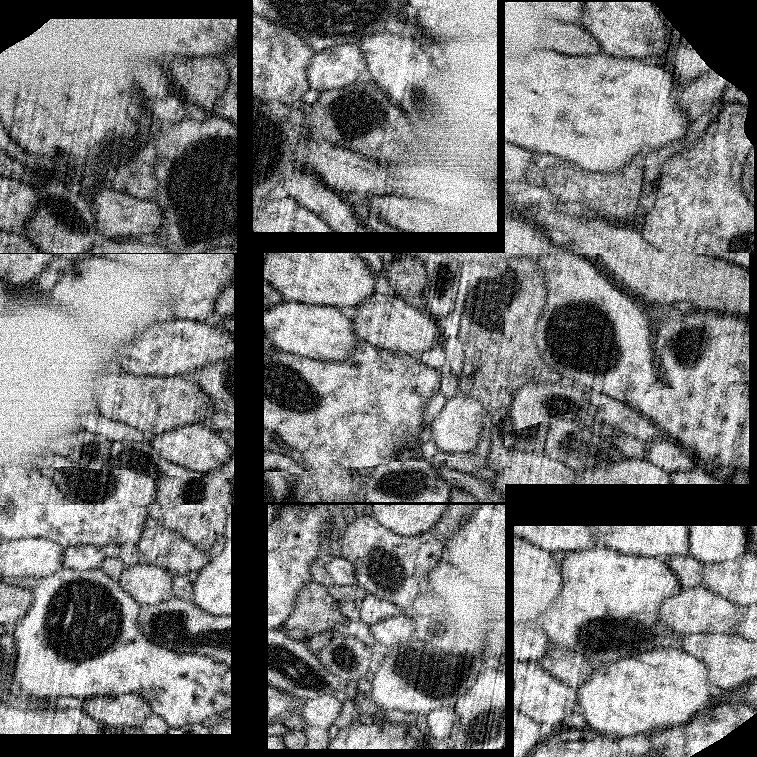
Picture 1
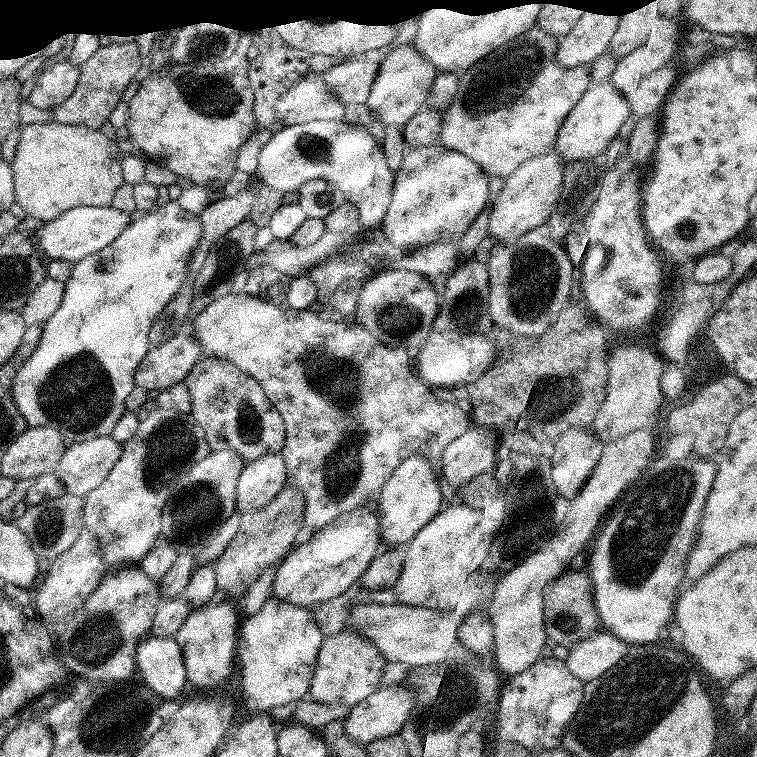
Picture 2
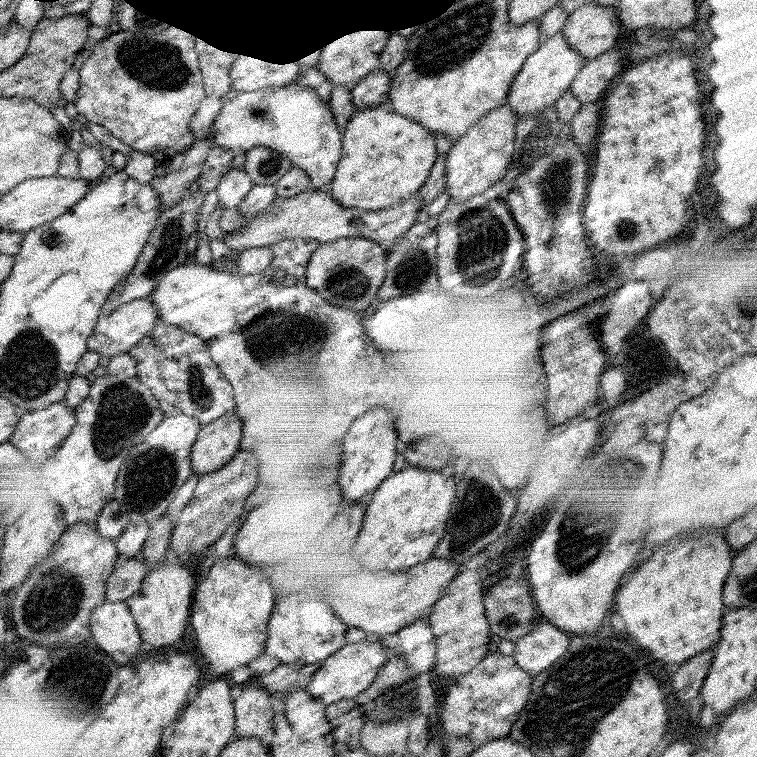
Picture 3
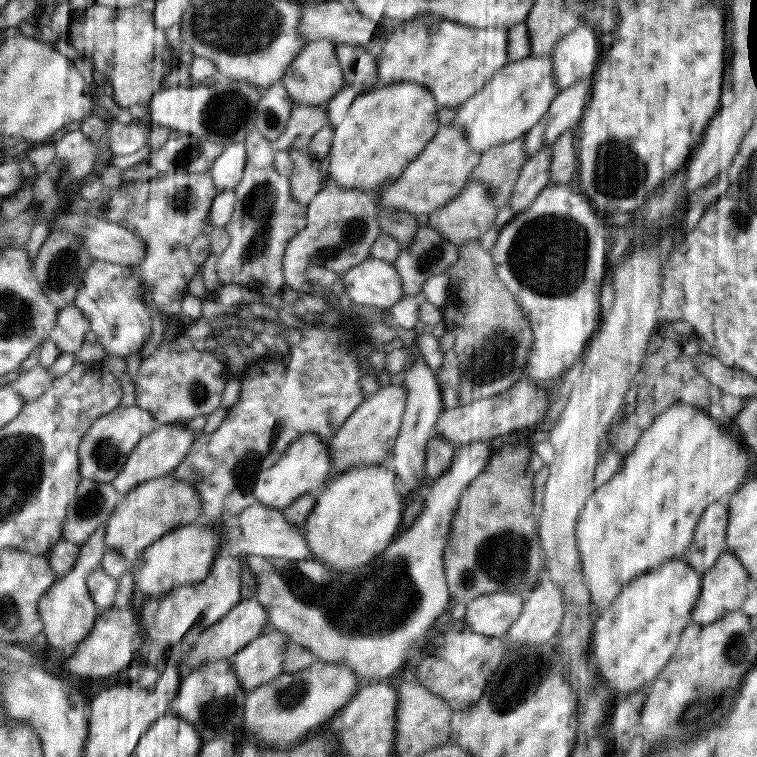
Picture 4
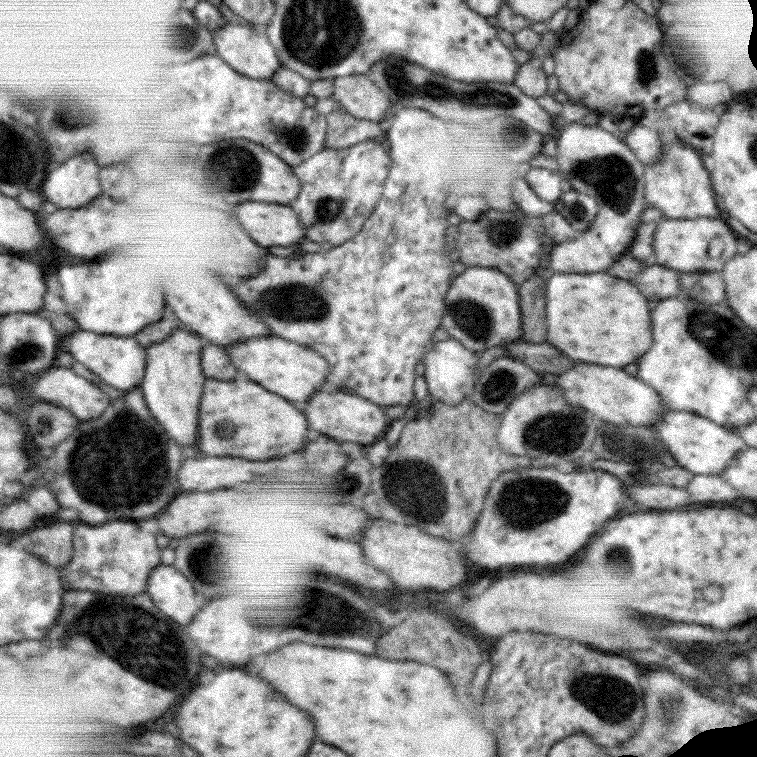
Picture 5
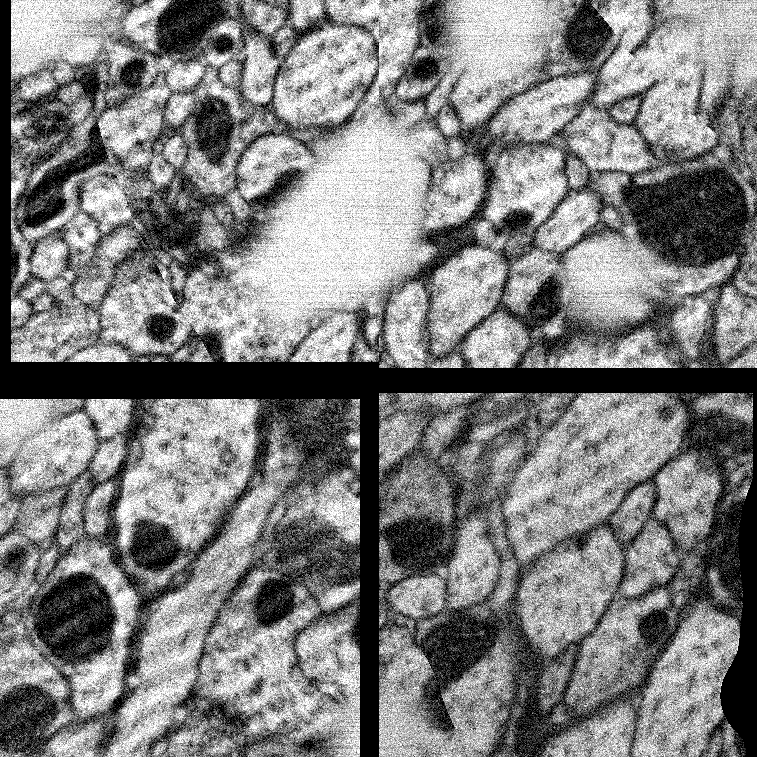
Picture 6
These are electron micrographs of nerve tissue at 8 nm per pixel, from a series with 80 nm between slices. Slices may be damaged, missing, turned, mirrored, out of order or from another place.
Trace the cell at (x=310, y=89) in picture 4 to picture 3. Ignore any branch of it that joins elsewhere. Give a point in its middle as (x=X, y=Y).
(x=353, y=44)

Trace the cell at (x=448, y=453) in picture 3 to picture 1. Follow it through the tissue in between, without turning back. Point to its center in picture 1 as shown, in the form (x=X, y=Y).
(x=408, y=274)

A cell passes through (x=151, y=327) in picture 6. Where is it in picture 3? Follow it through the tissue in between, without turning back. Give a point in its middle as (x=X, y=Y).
(x=178, y=366)

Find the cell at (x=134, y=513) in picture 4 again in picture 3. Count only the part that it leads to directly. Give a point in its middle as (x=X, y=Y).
(x=219, y=498)

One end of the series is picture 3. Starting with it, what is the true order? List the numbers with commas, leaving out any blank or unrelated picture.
3, 2, 5, 1, 6, 4

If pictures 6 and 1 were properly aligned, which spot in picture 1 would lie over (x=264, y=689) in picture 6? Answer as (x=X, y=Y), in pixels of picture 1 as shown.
(x=699, y=189)

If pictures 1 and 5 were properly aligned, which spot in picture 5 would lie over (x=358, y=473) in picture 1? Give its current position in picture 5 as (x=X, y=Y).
(x=425, y=302)

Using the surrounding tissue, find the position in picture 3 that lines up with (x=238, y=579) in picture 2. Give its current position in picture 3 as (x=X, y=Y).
(x=190, y=550)

